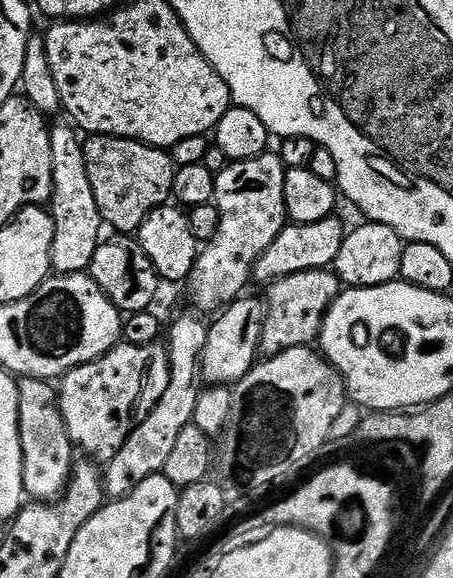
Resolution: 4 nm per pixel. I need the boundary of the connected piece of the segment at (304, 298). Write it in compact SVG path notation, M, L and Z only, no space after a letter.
M327 268L287 275L272 282L268 289L260 352L265 357L274 357L288 349L312 346L320 338L327 311L343 291L343 286L336 272L332 268Z

